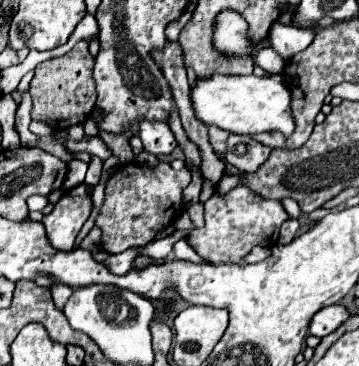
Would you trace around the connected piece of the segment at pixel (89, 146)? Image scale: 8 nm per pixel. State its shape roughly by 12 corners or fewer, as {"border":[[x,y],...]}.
{"border":[[68,138],[70,150],[82,150],[96,154],[102,160],[112,156],[110,148],[100,140],[84,138],[80,144],[72,144]]}

